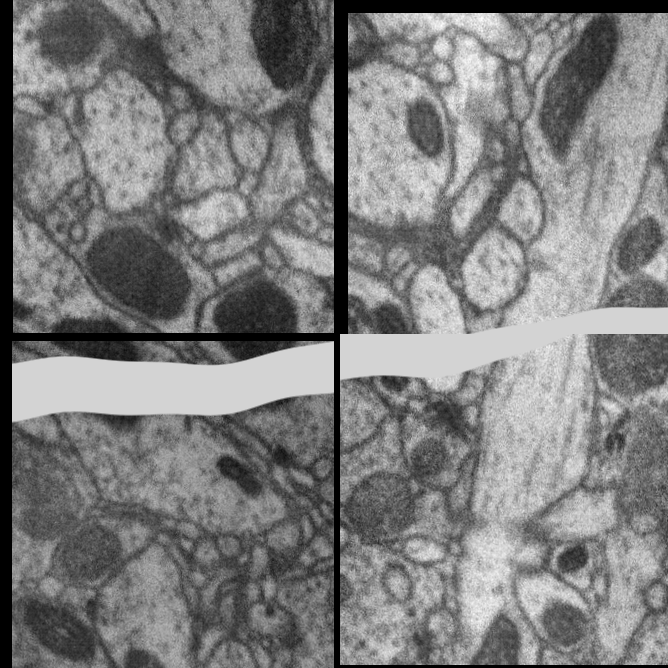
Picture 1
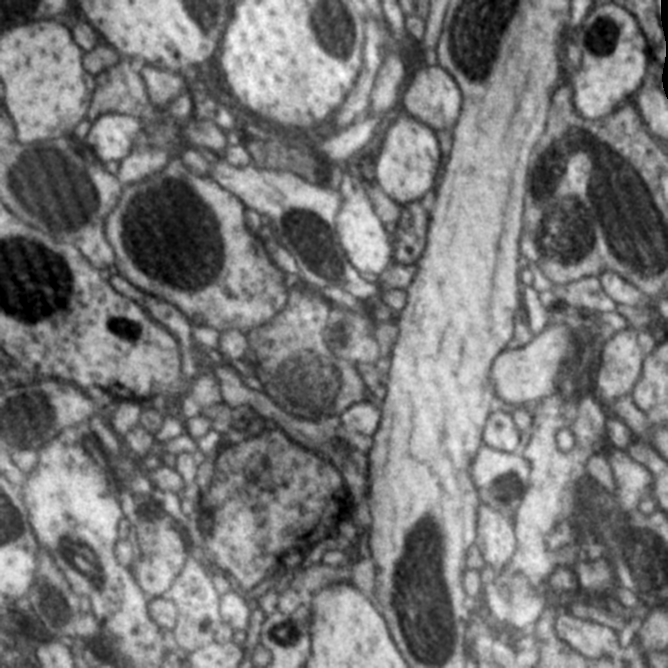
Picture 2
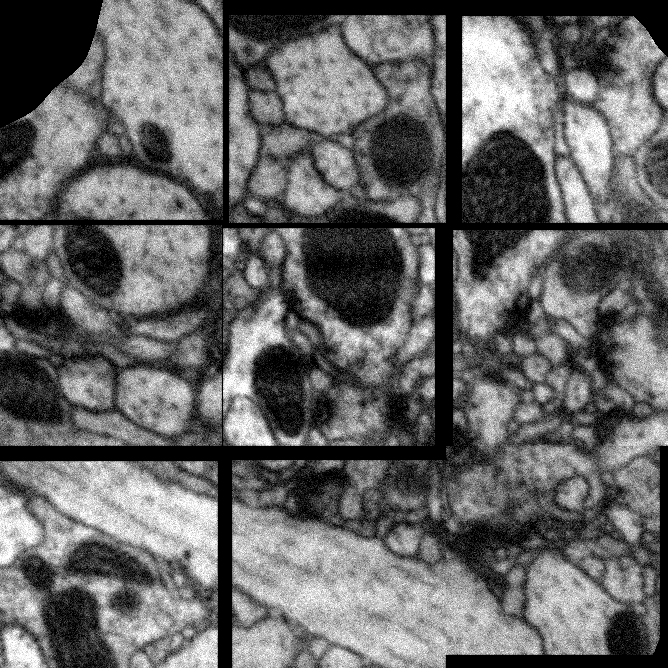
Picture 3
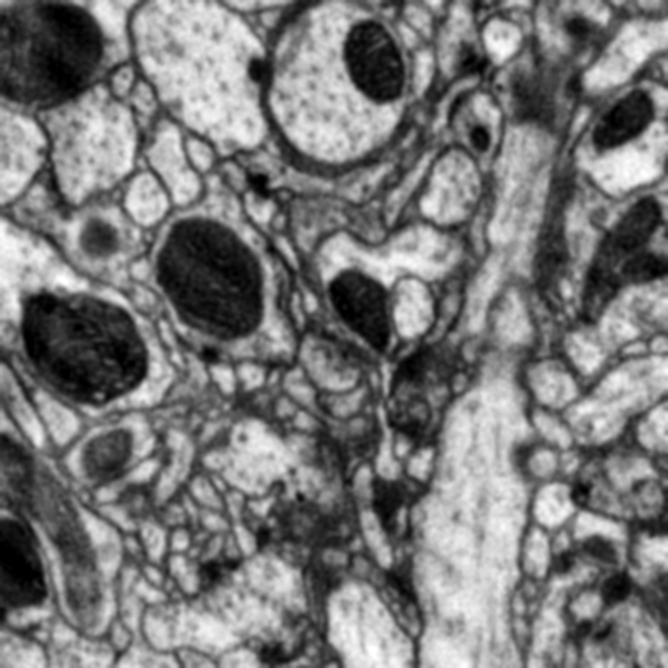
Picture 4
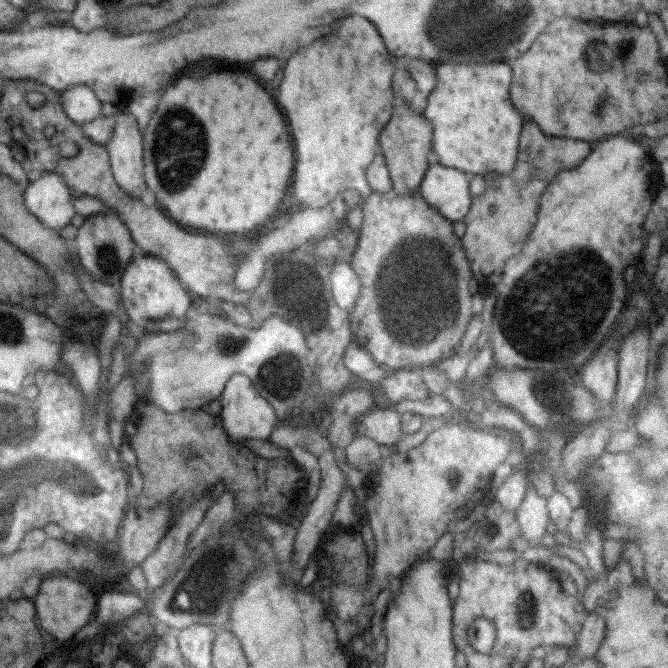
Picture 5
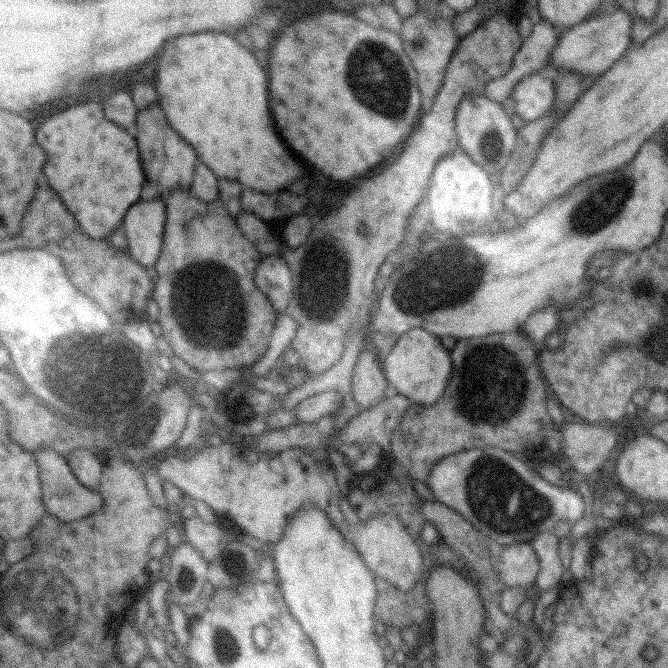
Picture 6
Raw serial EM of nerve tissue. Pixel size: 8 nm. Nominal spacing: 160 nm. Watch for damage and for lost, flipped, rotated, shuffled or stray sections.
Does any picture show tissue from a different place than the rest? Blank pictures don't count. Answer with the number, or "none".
none

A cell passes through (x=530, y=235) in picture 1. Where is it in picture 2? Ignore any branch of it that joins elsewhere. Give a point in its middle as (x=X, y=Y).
(x=431, y=98)

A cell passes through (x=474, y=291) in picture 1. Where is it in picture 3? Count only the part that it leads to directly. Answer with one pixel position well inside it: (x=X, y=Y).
(x=154, y=399)

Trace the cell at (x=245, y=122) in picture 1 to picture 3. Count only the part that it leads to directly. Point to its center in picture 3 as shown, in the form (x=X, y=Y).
(x=269, y=180)

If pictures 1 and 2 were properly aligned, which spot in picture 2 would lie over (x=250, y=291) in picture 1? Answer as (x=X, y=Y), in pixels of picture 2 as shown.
(x=165, y=210)

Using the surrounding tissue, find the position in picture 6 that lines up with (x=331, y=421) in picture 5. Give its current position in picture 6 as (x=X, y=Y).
(x=337, y=396)

